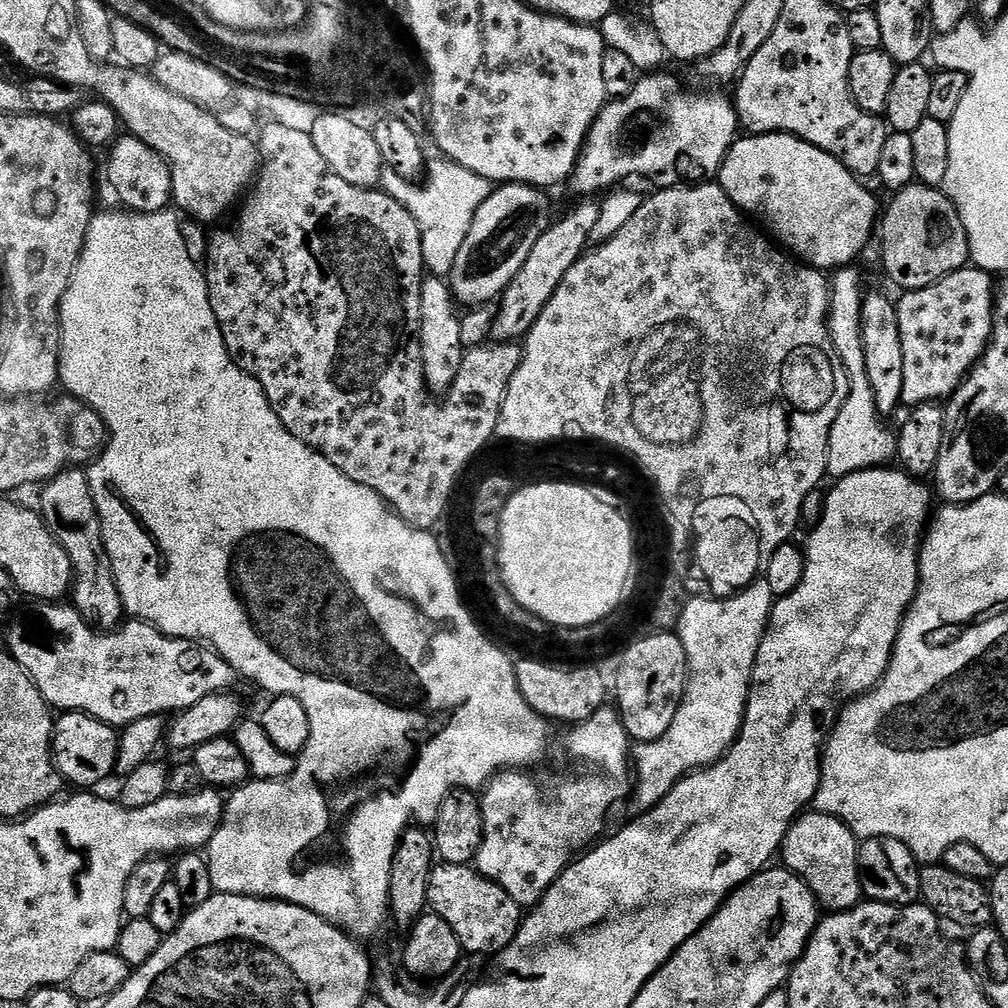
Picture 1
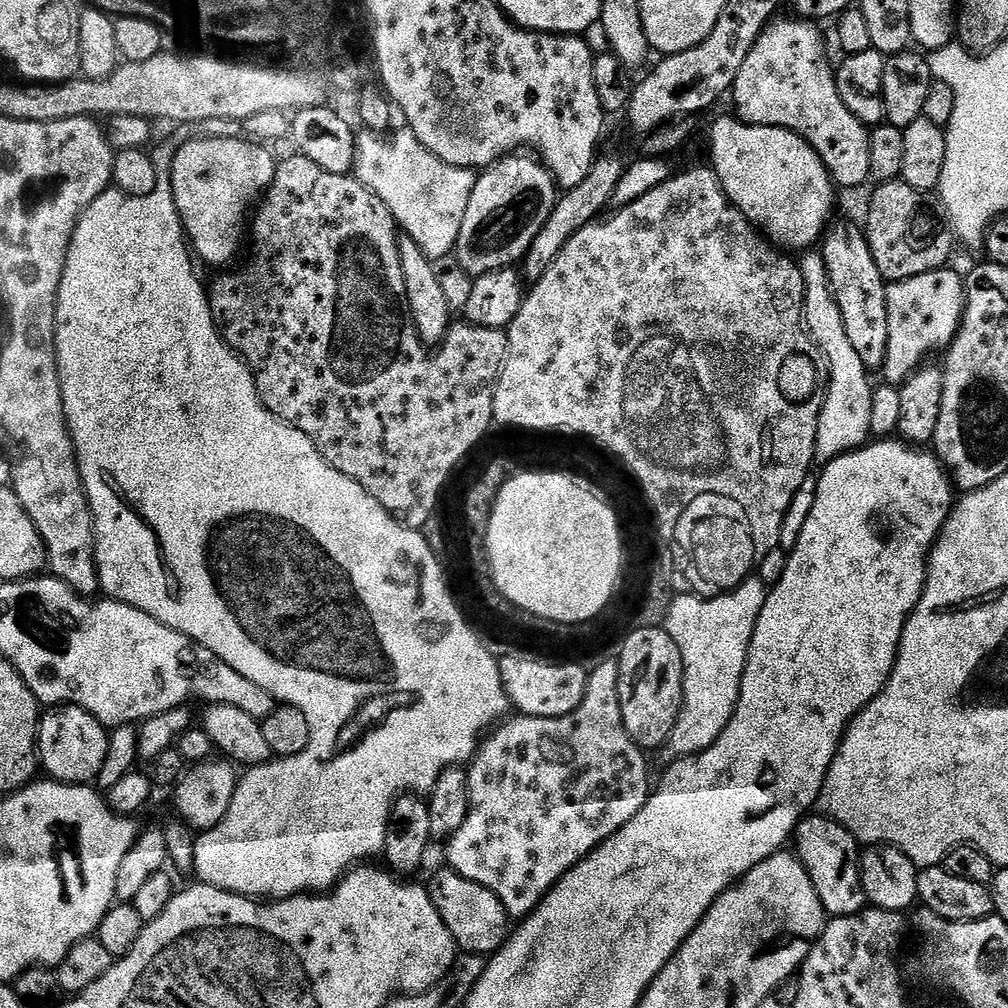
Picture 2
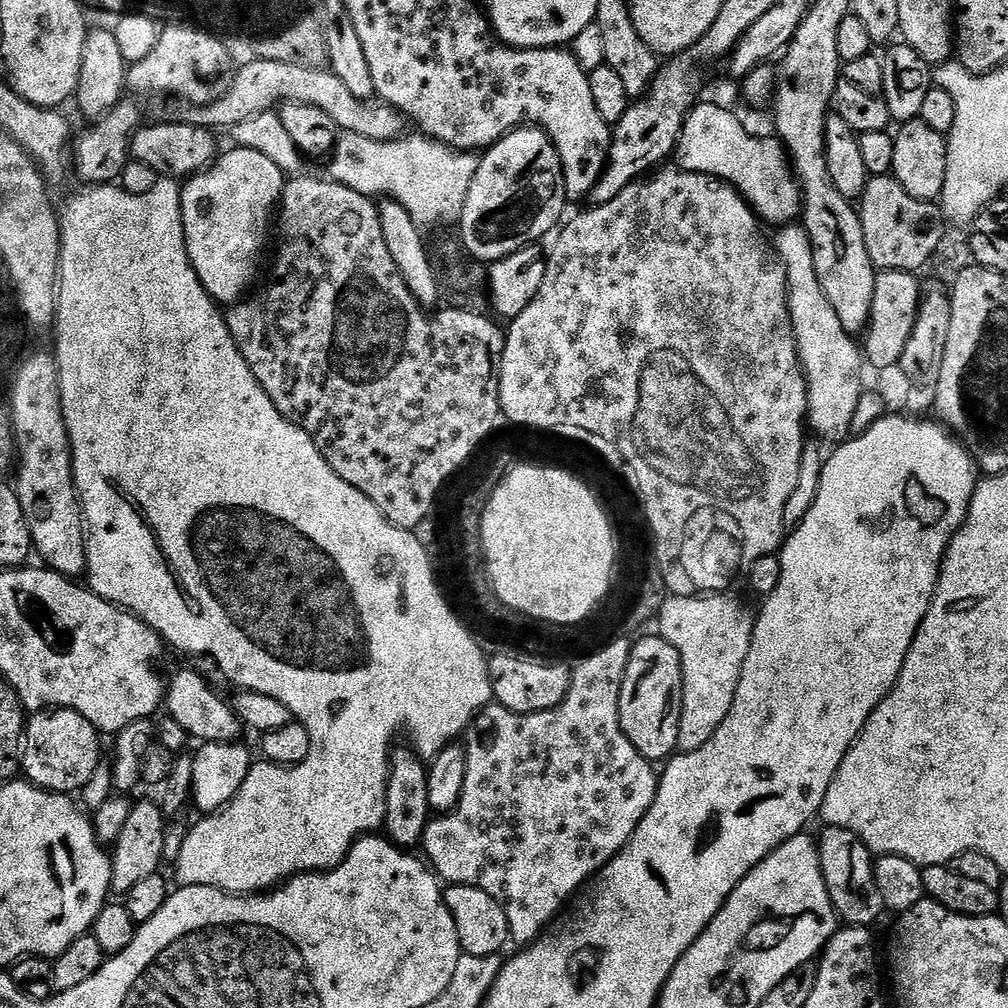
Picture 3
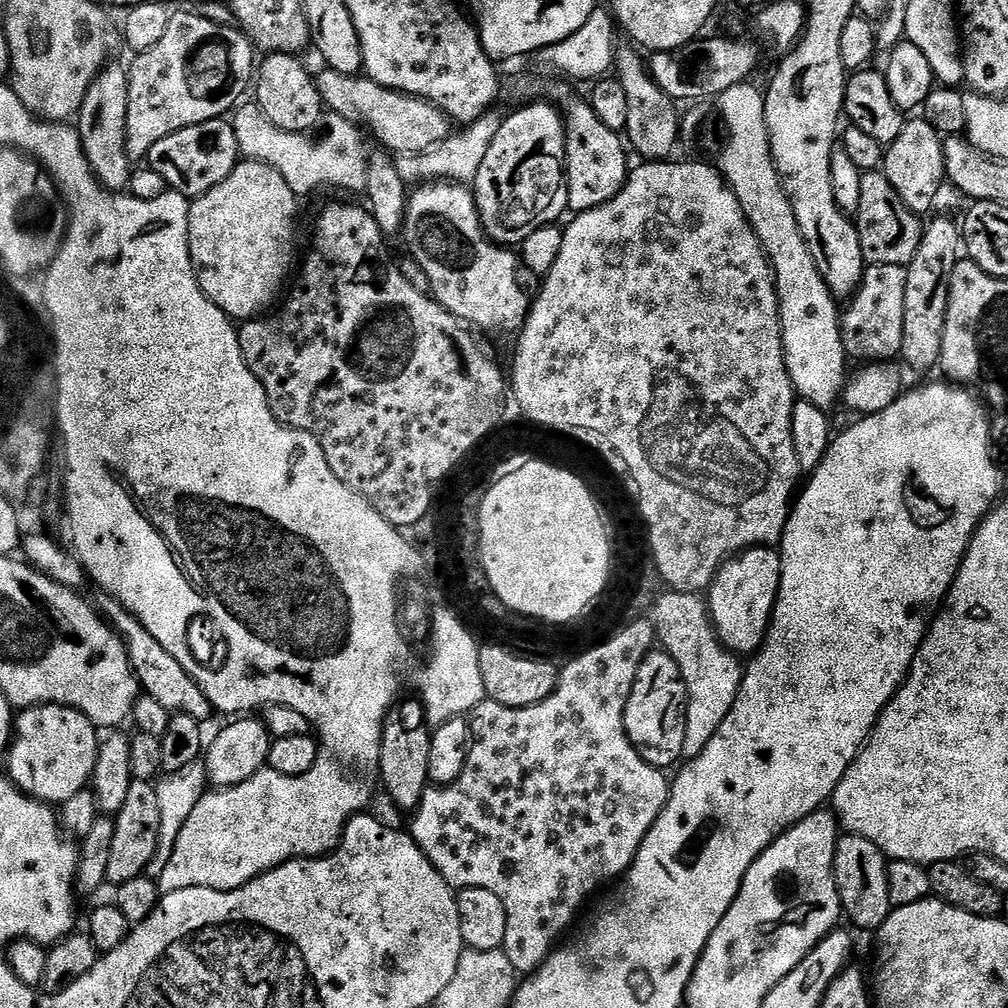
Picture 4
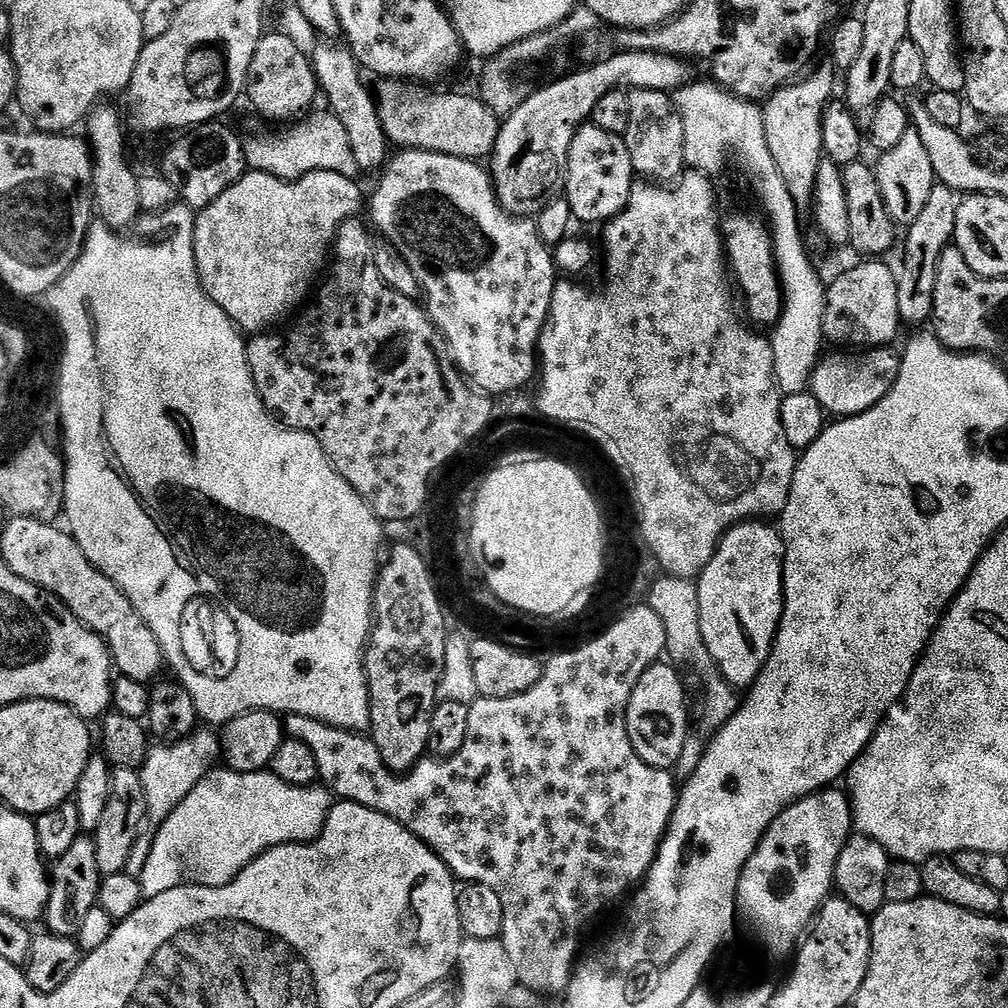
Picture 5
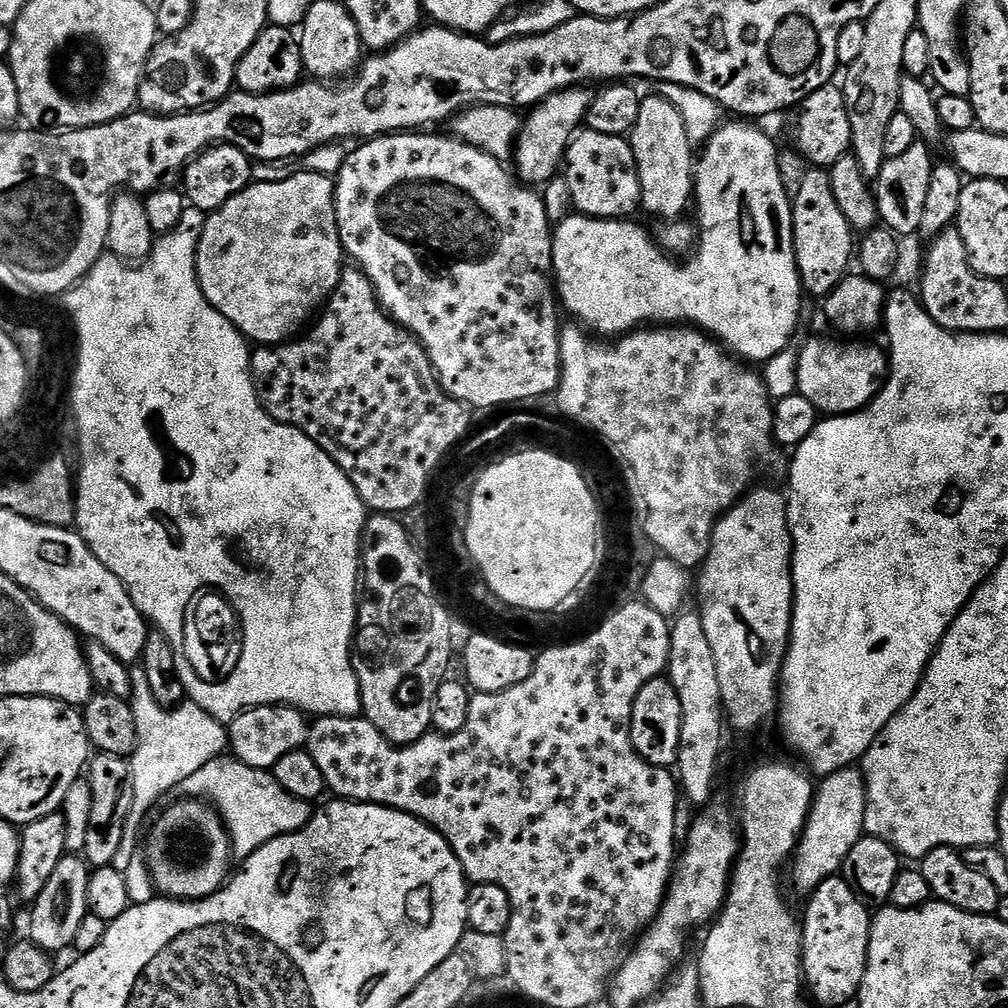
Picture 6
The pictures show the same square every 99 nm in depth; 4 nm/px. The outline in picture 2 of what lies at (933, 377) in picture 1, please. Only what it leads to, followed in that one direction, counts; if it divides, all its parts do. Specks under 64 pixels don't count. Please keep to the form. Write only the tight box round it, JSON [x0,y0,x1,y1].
[882,267,968,386]

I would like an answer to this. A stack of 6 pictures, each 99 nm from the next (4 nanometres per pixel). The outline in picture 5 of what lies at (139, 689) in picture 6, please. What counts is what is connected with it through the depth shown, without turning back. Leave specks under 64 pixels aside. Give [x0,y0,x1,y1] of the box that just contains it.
[142,731,222,824]

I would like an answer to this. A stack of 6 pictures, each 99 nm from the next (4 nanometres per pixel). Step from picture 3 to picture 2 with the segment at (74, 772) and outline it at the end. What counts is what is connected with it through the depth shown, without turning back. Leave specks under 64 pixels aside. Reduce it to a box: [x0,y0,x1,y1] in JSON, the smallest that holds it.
[36,704,110,785]

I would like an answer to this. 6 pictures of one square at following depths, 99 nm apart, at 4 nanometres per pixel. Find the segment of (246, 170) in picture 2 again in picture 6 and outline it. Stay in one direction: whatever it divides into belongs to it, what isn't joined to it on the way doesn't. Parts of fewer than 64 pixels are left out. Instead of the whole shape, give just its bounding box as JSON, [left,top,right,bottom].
[196,170,346,346]

